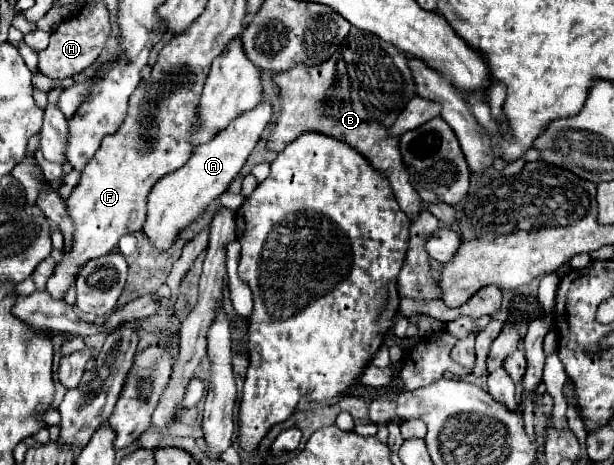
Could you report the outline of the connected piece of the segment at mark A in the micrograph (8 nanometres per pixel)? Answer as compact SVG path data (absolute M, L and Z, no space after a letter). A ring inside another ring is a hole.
M261 101L253 111L237 117L227 129L217 133L209 143L195 147L193 155L181 169L157 181L157 185L151 189L147 197L147 217L141 229L153 241L157 251L167 251L177 239L177 235L183 229L187 229L207 209L207 205L213 199L221 197L227 191L227 187L241 171L247 157L251 155L253 147L257 145L259 135L269 125L271 115L273 115L271 105L267 101Z

